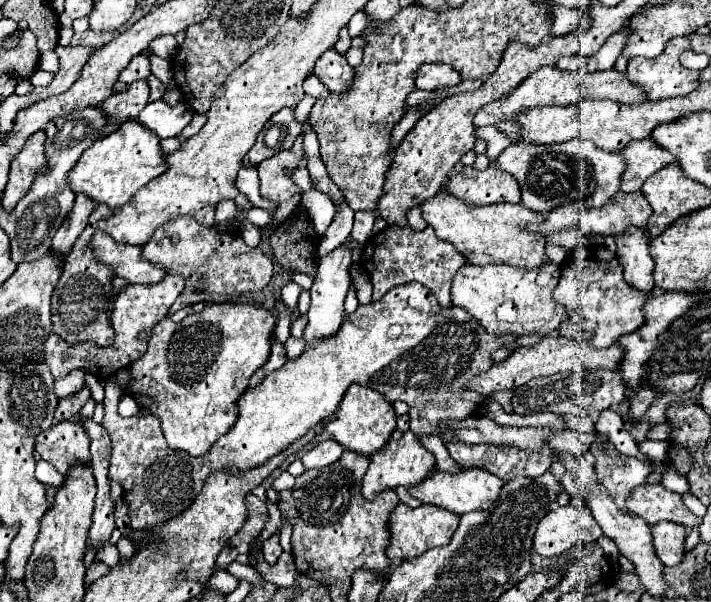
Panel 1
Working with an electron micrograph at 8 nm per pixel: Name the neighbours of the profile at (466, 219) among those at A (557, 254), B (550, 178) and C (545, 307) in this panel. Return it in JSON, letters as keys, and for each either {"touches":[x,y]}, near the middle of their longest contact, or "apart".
{"A":{"touches":[546,253]},"B":{"touches":[532,209]},"C":{"touches":[507,265]}}

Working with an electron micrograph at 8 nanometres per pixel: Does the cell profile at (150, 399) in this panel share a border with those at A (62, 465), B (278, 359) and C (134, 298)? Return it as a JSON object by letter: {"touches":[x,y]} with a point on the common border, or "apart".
{"A":"apart","B":{"touches":[263,364]},"C":{"touches":[148,341]}}

